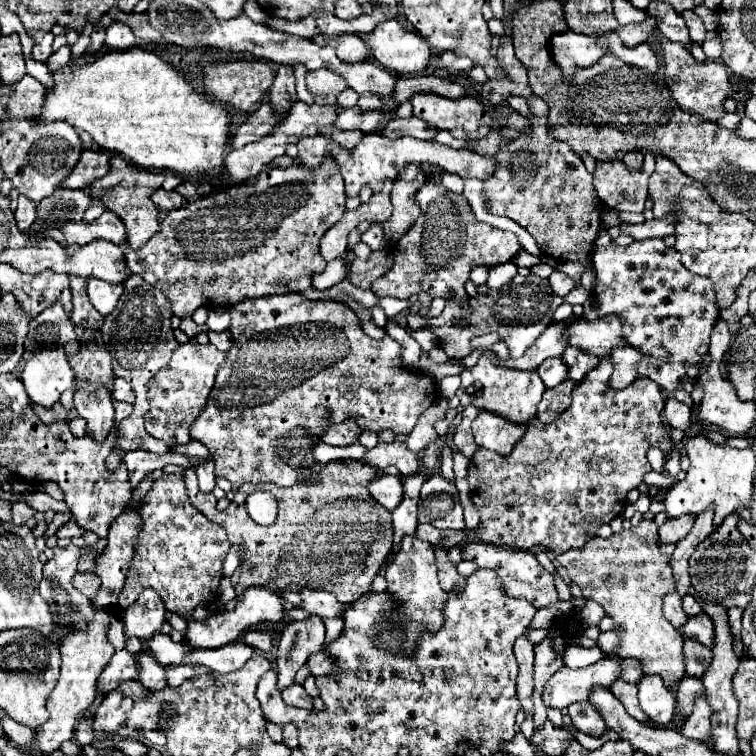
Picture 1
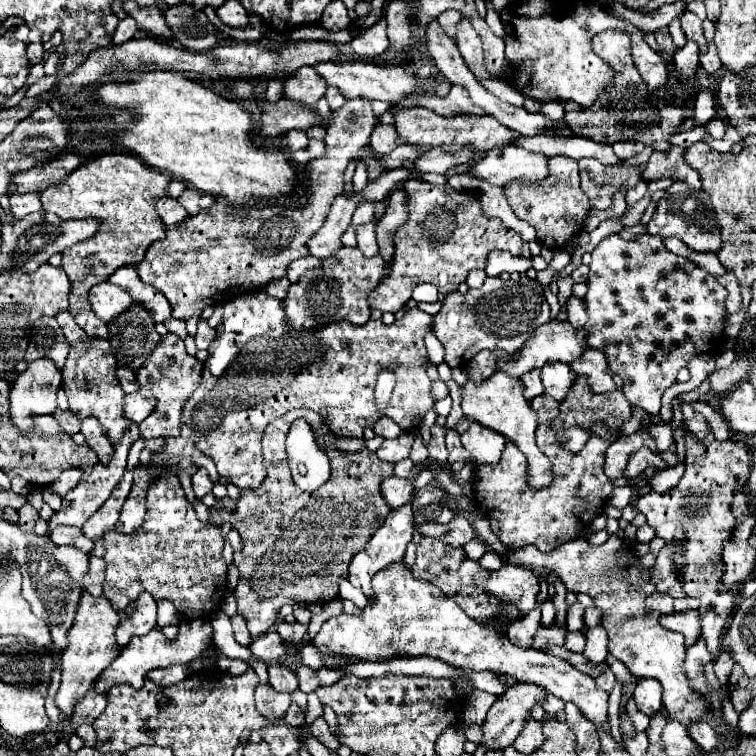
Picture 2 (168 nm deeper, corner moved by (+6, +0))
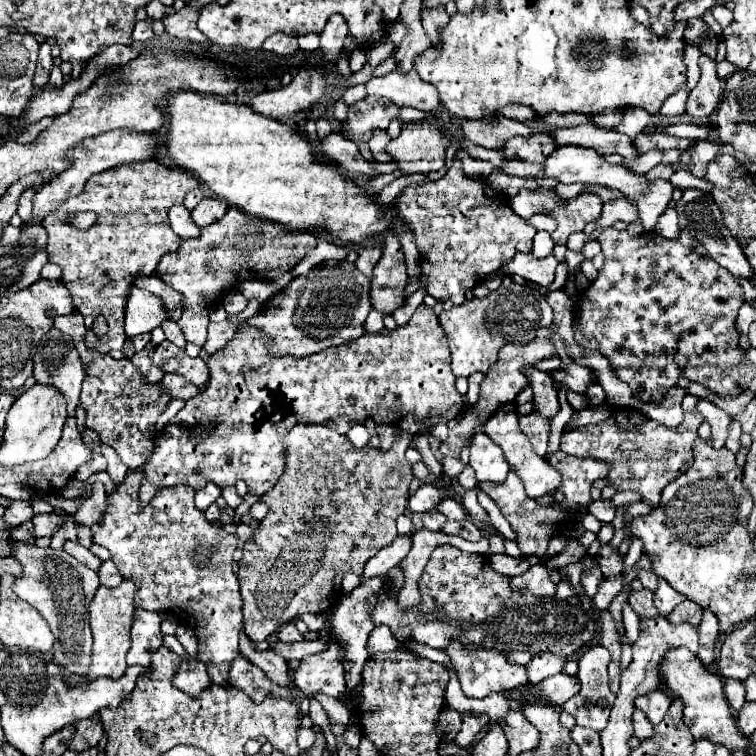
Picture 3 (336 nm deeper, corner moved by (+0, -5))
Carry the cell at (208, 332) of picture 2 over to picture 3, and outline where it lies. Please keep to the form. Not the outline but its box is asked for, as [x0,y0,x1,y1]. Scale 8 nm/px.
[203,261,371,357]

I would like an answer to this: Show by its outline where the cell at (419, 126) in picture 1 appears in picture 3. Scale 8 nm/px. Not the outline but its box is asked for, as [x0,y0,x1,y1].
[369,129,391,163]

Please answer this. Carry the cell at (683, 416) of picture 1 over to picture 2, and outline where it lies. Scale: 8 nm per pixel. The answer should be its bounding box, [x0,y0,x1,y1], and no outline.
[681,404,707,440]

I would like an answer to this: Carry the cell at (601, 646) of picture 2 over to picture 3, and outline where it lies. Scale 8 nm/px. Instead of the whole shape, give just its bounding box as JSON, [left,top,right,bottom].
[563,645,615,731]

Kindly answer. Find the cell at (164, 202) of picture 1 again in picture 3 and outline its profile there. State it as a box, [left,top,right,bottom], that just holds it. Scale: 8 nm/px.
[169,205,201,239]

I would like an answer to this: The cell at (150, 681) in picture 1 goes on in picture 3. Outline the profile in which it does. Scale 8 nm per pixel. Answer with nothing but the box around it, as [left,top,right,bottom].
[173,657,211,697]

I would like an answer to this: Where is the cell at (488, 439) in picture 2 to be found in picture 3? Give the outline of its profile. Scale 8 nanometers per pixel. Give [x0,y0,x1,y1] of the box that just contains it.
[471,433,509,483]

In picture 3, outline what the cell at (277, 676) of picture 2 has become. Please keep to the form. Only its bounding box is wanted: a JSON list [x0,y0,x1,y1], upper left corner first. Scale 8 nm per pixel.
[241,633,291,687]

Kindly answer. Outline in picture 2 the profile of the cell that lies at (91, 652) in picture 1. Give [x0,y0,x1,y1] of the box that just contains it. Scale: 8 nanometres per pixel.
[55,594,119,718]

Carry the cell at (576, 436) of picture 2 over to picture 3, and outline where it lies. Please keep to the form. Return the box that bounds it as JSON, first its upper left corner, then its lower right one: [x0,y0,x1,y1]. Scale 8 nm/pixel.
[561,408,703,507]

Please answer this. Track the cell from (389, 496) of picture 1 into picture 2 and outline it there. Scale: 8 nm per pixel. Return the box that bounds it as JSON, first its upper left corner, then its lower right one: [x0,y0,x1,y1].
[381,476,413,508]

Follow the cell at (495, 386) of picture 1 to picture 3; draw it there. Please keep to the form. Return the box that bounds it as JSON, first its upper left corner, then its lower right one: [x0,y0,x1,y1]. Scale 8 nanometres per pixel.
[483,407,559,499]

